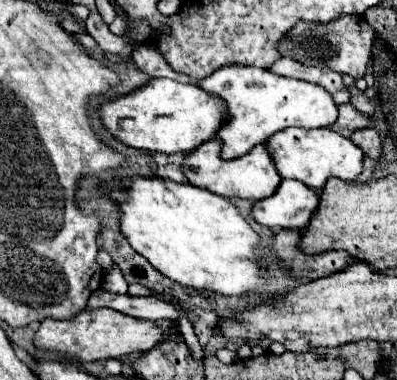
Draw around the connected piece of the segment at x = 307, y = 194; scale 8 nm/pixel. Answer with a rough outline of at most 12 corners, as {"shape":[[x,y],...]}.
{"shape":[[299,180],[255,202],[253,218],[303,230],[319,192]]}

